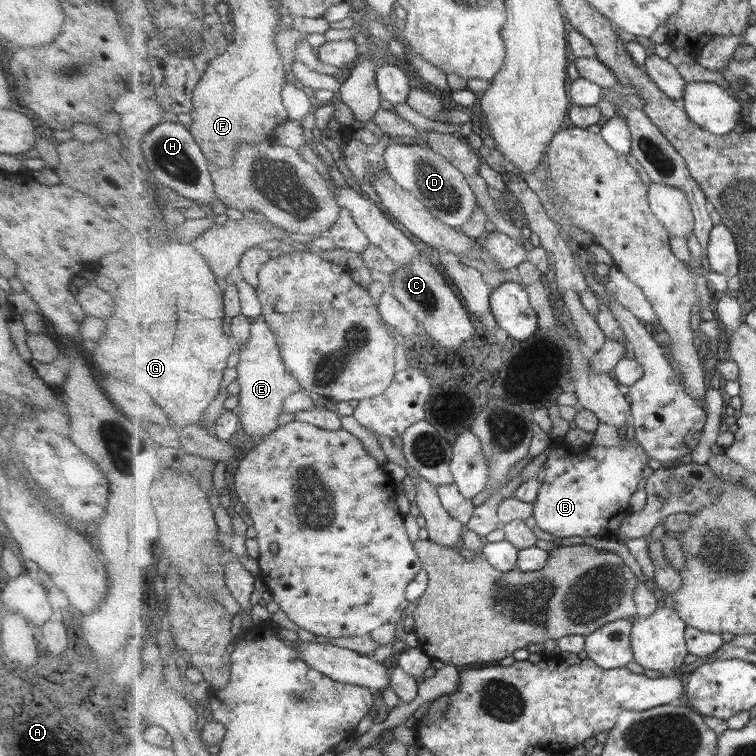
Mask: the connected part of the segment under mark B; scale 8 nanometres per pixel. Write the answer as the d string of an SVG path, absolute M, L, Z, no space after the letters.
M622 438L623 445L605 447L590 443L585 446L573 446L567 441L553 441L544 463L545 477L538 500L534 503L534 518L538 527L553 537L571 538L571 536L602 536L617 539L619 528L631 511L631 496L637 492L639 482L643 480L643 470L647 468L649 455L637 438Z

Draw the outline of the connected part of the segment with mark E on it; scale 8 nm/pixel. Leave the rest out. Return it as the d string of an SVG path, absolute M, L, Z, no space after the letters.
M263 315L252 321L251 338L238 350L237 366L238 383L240 384L239 407L241 410L241 425L254 444L265 440L265 437L279 428L279 416L284 414L285 399L291 395L303 392L299 382L287 369L282 358L282 350L278 344L278 336L271 330Z

